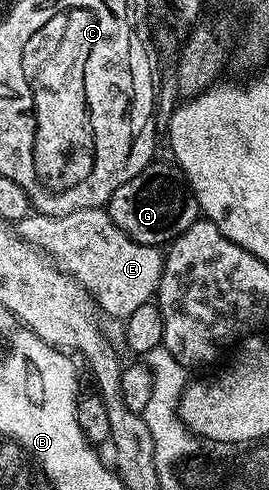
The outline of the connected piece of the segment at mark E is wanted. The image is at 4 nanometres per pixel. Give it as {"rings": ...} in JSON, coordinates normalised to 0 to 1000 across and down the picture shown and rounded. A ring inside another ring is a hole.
{"rings":[[[316,424],[301,433],[257,433],[249,439],[182,441],[119,433],[97,437],[63,457],[63,467],[97,494],[178,518],[193,535],[286,569],[353,610],[364,631],[383,633],[413,653],[468,653],[520,624],[558,618],[580,606],[591,588],[591,565],[606,561],[610,512],[587,502],[543,502],[502,494],[398,439],[394,427]]]}

